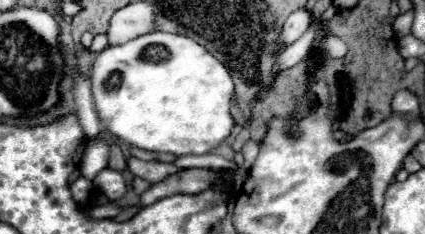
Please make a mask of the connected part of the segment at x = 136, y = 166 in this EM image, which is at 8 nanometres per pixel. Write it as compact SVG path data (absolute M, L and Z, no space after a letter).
M131 158L131 172L135 176L141 176L143 180L157 184L159 182L159 170L173 170L169 172L169 176L181 172L181 168L177 168L175 164L167 164L167 162L143 162L139 158Z

